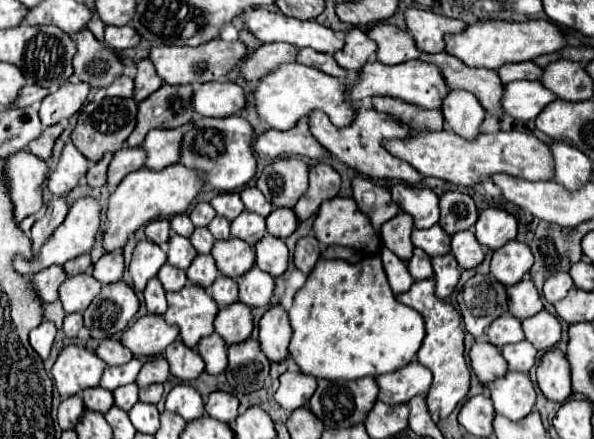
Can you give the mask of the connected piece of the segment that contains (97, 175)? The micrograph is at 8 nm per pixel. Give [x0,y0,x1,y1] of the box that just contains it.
[86,153,114,187]

